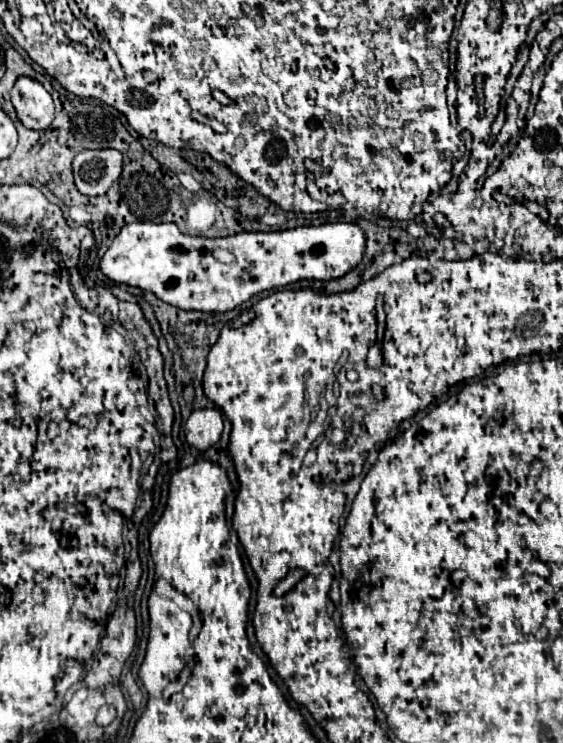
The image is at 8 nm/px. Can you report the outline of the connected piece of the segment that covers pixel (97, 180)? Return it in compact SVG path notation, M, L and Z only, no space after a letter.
M83 150L73 160L75 186L85 196L103 196L121 176L121 166L117 150Z

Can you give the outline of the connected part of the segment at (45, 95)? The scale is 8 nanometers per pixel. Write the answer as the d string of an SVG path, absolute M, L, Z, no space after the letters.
M19 78L11 90L11 102L15 106L17 118L25 128L45 130L53 122L53 98L51 94L33 78Z

